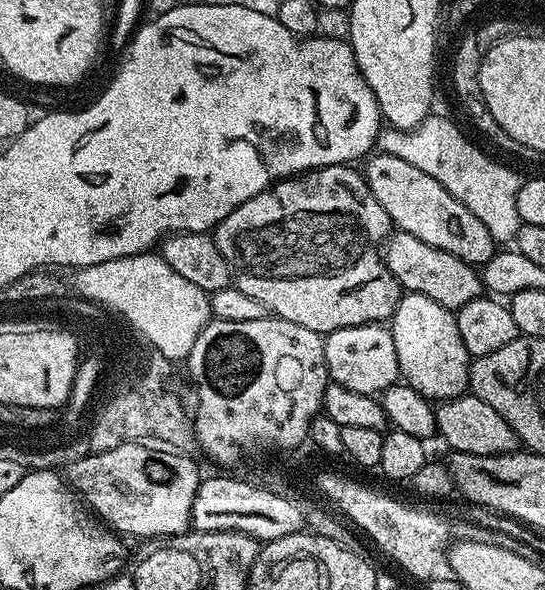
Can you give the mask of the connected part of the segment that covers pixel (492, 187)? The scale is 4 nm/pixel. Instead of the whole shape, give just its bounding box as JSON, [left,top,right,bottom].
[375,114,523,242]

